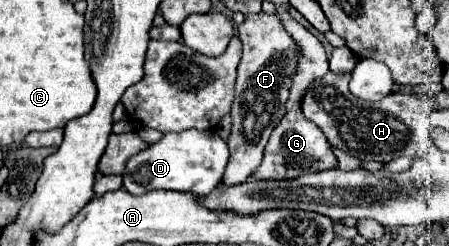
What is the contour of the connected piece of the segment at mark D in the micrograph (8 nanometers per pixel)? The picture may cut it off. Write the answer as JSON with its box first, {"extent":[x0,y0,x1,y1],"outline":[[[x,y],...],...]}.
{"extent":[122,129,228,195],"outline":[[[190,129],[182,133],[166,133],[162,141],[130,157],[122,173],[124,189],[134,195],[142,195],[154,189],[206,195],[220,185],[226,163],[228,163],[228,145],[214,129],[210,131]]]}

